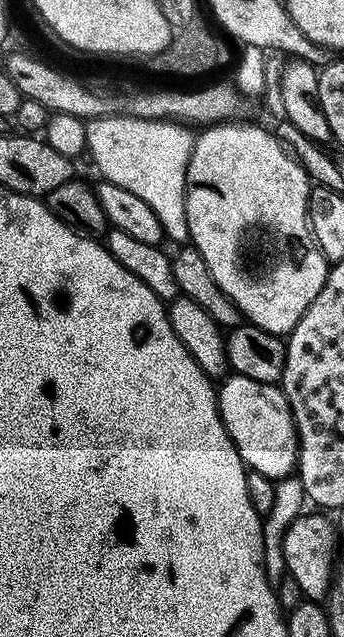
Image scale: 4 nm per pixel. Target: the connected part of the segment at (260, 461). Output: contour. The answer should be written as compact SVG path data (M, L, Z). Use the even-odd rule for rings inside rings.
M231 374L218 385L217 395L219 413L223 419L225 430L231 435L231 441L235 443L239 457L242 458L248 469L265 474L274 481L292 475L299 463L299 436L295 433L295 419L282 387L265 382L253 382L253 378Z

